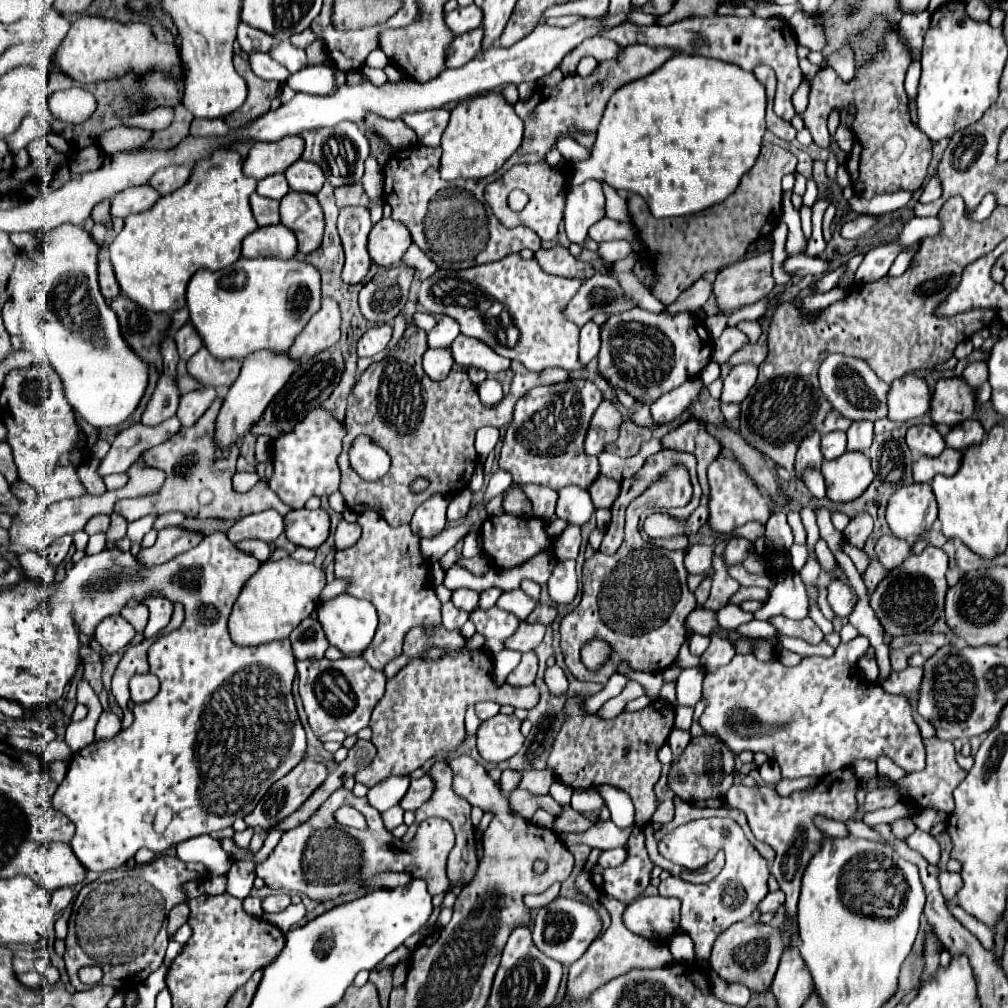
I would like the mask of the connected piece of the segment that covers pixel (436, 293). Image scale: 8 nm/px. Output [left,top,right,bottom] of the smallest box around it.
[417,253,583,371]

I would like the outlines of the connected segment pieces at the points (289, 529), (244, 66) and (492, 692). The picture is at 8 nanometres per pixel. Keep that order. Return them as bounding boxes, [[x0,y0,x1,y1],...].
[[285,509,329,547],[227,55,277,127],[355,625,541,787]]

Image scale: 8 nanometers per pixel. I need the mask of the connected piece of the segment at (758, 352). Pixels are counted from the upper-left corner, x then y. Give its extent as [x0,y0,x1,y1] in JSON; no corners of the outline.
[727,343,768,366]

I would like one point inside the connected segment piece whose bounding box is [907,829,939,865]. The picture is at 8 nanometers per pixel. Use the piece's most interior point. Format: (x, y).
(926, 845)

